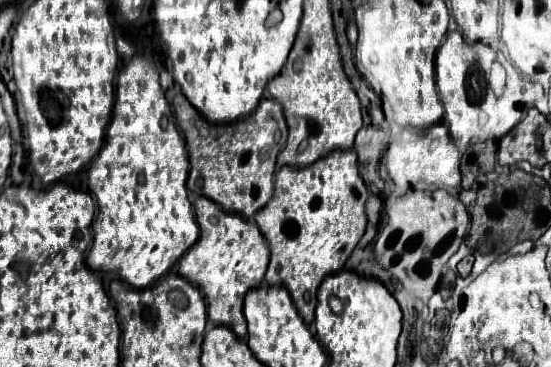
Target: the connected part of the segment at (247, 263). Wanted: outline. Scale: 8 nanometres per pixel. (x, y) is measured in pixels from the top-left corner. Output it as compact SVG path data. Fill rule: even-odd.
M199 196L195 200L199 224L197 242L179 260L177 272L195 282L207 300L207 316L213 324L223 324L245 336L247 322L243 314L243 298L249 288L261 284L269 264L269 244L257 224L239 212L227 212L217 202Z

